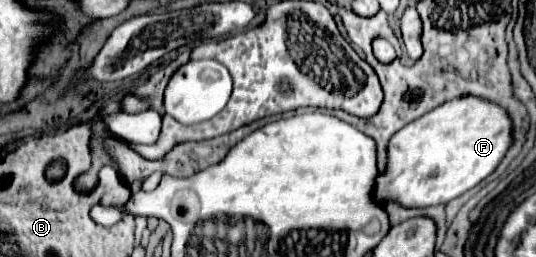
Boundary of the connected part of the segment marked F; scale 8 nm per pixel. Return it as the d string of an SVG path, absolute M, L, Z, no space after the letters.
M459 96L435 110L427 112L425 116L413 120L403 130L399 130L389 142L389 170L379 174L377 178L377 198L397 200L409 208L425 208L435 204L447 204L453 198L461 196L463 192L475 188L481 180L495 172L495 168L505 158L507 150L513 144L513 120L507 110L503 110L495 102L487 102L485 98L473 96Z

